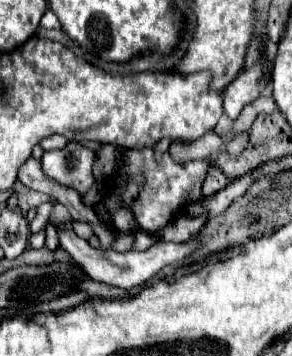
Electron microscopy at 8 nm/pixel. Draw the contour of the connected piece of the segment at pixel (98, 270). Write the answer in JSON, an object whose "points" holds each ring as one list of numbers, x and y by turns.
{"points":[[57,222,57,230,59,230,59,244,63,250,67,250,73,260,83,266,83,270,97,282,105,282,105,284,111,284,111,286,117,286,117,288,123,288,123,290,131,290,139,284,143,284,145,280,153,278,163,266,167,264,173,264,173,262,179,262,183,258,187,258,189,254,193,254,199,246,201,246,201,240,199,236,195,238,189,238,187,242,165,242,165,240,157,240,155,244,151,244,147,250,143,252,115,252,115,250,99,250,99,248,93,248,87,244,87,240,79,238,73,228,71,228,71,222]]}

